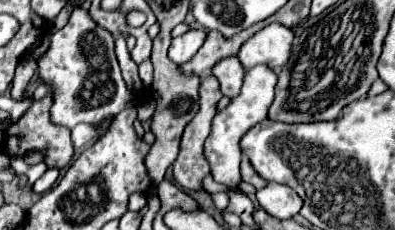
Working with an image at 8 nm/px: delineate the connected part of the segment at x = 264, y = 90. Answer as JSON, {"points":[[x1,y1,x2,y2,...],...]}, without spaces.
{"points":[[258,65,246,71,246,79,242,85,242,95,234,97,232,103,218,111,216,117,212,119,212,133,206,139,204,145,204,155,210,163,212,169,212,177,216,183,240,183,240,159,242,159,242,151,238,141,242,139,242,135,254,127,254,123,262,121,268,113,268,107,274,101,274,87,278,83,278,75,266,67,266,65]]}

